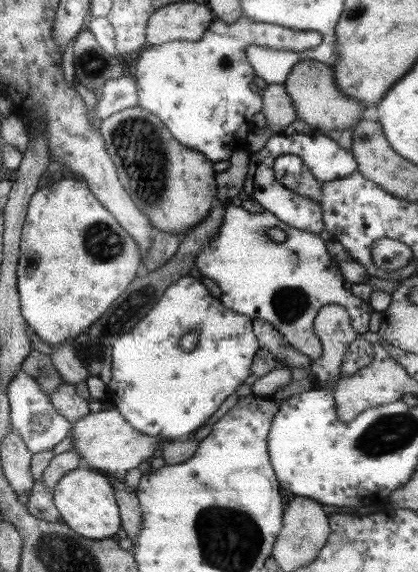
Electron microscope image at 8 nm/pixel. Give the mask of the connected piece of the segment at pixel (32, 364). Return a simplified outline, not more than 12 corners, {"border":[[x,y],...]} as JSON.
{"border":[[33,350],[20,371],[30,375],[48,396],[62,376],[51,357]]}

